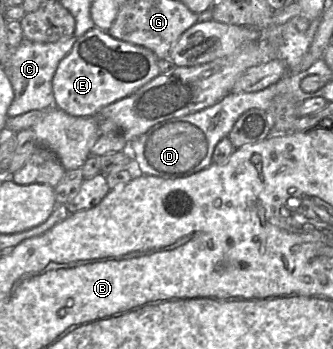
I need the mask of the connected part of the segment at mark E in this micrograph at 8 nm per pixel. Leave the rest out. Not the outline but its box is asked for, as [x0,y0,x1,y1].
[52,27,160,117]

